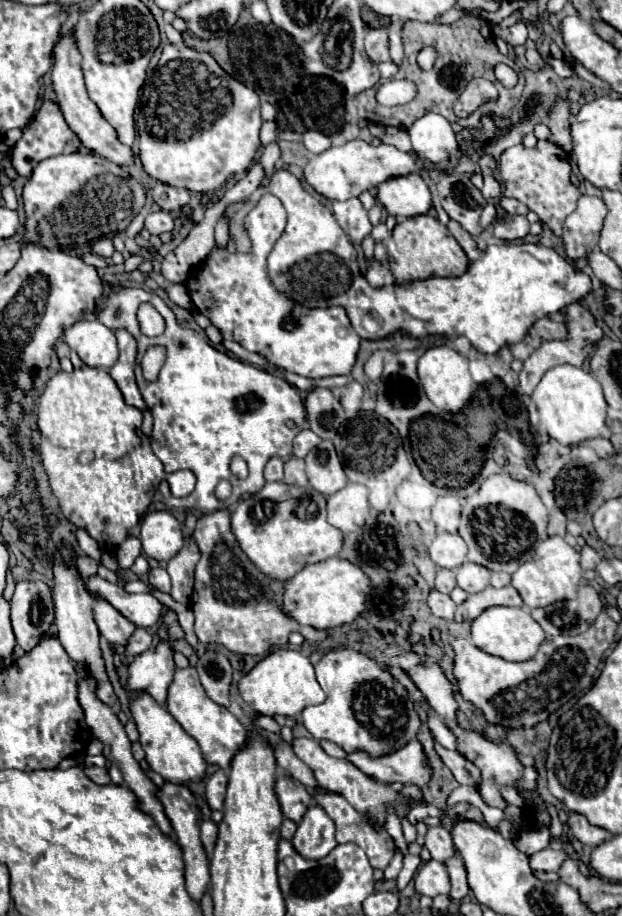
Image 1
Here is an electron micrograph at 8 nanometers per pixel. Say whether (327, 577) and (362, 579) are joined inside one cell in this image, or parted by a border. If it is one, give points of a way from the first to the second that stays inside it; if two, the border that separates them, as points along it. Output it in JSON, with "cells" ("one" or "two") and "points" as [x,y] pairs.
{"cells":"one","points":[[344,580]]}

